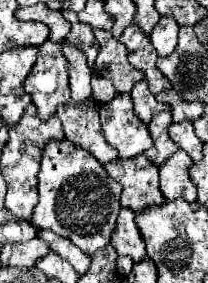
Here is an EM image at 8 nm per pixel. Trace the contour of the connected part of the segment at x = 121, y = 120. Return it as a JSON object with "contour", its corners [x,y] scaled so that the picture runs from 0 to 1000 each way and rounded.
{"contour":[[[558,332],[481,382],[481,431],[510,502],[548,516],[577,558],[635,558],[731,516],[702,438],[635,389],[625,332]]]}

